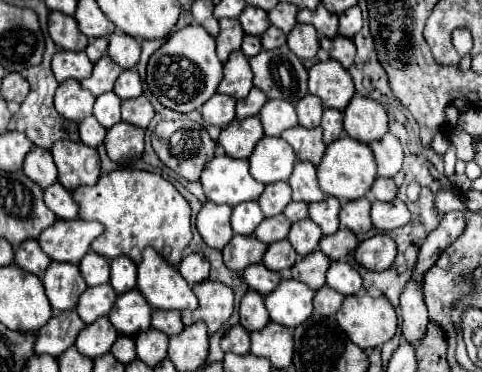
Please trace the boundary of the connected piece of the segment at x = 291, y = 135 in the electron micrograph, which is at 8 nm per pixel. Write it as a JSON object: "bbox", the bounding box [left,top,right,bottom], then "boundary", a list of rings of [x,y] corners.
{"bbox":[281,126,325,166],"boundary":[[[293,126],[293,128],[285,130],[281,134],[281,138],[287,140],[293,146],[299,160],[313,162],[315,166],[321,162],[323,152],[325,152],[325,144],[323,144],[323,138],[321,138],[321,128],[305,130],[303,126]]]}

